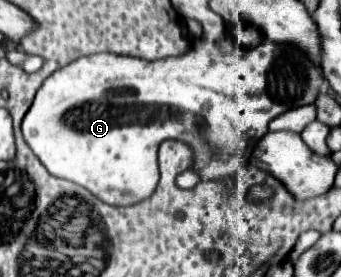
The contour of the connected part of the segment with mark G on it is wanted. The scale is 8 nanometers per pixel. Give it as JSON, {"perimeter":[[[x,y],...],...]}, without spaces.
{"perimeter":[[[198,39],[186,55],[160,61],[96,53],[76,59],[74,63],[54,71],[44,81],[22,121],[22,135],[40,163],[54,177],[62,177],[86,187],[104,203],[132,205],[150,197],[156,189],[161,139],[186,141],[192,145],[196,161],[194,171],[198,171],[204,181],[224,179],[226,175],[232,175],[232,171],[224,175],[216,173],[214,177],[216,161],[206,157],[202,143],[208,143],[220,155],[246,155],[248,143],[262,139],[268,131],[268,123],[278,117],[278,113],[286,113],[286,109],[294,109],[298,105],[314,103],[320,95],[322,83],[324,75],[318,61],[292,43],[282,45],[266,41],[238,55],[222,53],[222,49],[216,45]]]}

